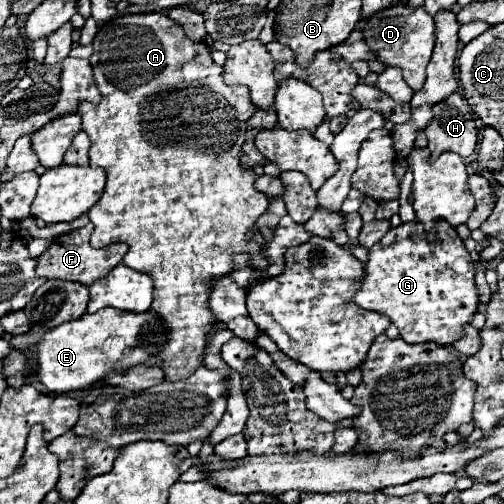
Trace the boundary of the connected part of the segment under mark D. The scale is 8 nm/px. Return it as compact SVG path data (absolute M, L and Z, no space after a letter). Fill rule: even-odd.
M390 6L382 10L378 16L372 16L360 28L366 34L368 46L372 46L372 52L386 64L386 66L398 66L404 70L404 80L412 90L420 90L426 80L426 66L430 62L434 42L436 42L436 26L434 18L426 14L424 8L410 8L410 6Z

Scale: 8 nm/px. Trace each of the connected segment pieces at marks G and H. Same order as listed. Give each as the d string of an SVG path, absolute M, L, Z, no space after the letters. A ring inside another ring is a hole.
M440 222L434 242L428 242L426 234L394 240L390 244L378 242L370 248L366 276L354 302L364 310L386 314L400 330L400 338L408 340L408 344L436 342L440 346L450 346L464 336L464 326L472 322L480 304L480 294L474 282L474 262L464 246L464 240L456 234L456 230L452 230L452 226L448 226L448 222Z
M454 92L444 102L438 102L432 112L434 120L424 130L432 158L448 150L468 158L478 144L478 124L466 98Z

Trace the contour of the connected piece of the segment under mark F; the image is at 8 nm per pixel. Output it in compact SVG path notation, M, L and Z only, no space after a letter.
M92 224L54 238L52 246L40 256L40 262L36 266L36 274L40 278L72 280L72 282L80 282L86 286L90 286L94 280L102 278L104 274L108 274L114 266L118 266L122 262L124 254L128 252L128 246L126 244L112 244L108 248L98 250L98 248L90 246L90 234L92 234Z

